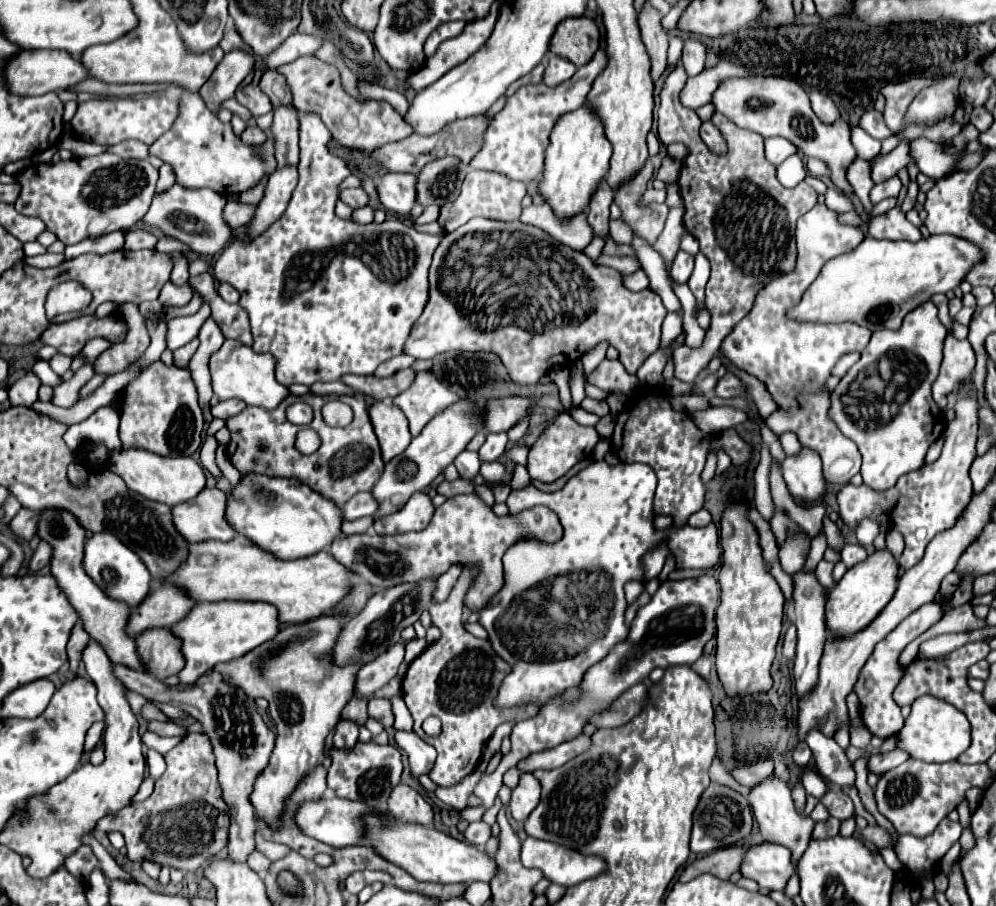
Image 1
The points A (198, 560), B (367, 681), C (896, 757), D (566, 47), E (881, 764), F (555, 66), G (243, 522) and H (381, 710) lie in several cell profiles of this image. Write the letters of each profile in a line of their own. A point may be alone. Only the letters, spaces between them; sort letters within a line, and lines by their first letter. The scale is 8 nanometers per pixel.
A
B
C E
D
F
G
H

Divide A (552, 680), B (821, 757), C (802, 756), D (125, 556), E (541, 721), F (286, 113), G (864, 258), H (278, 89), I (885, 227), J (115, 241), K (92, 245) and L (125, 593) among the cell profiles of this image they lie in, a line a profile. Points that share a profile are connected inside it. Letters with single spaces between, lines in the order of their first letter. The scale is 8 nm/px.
A
B
C
D L
E
F
G
H
I
J K

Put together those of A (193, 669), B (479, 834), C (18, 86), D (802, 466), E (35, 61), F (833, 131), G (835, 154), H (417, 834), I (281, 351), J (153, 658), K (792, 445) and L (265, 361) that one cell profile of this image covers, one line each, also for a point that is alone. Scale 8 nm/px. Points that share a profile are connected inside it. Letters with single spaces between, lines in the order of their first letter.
A
B
C E
D
F G
H
I
J
K
L

